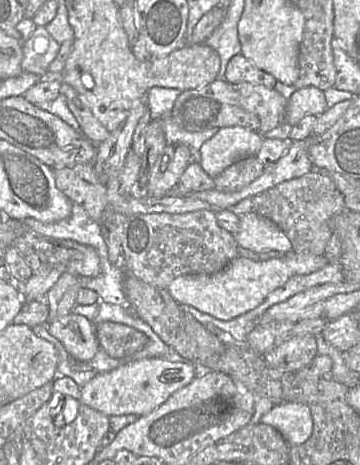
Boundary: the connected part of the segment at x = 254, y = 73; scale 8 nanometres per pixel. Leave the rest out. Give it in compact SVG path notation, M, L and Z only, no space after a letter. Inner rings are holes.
M241 54L230 59L225 72L225 80L231 84L254 83L263 85L268 89L274 89L277 83L273 75L257 68Z

